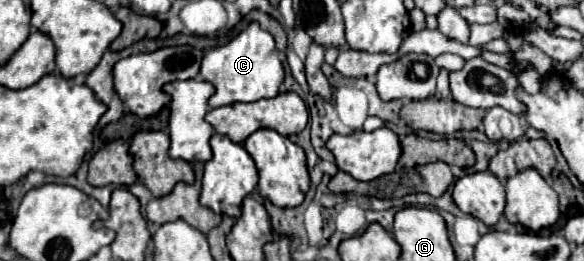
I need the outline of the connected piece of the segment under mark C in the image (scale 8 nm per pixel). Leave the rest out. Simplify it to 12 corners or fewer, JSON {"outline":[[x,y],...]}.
{"outline":[[251,23],[205,53],[209,107],[275,97],[273,37]]}

